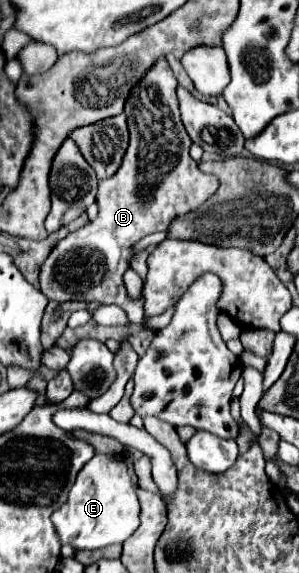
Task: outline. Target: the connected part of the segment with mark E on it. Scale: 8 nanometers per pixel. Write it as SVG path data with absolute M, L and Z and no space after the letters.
M95 455L85 467L79 471L77 481L69 493L69 499L51 515L55 531L61 543L69 543L75 549L101 549L111 543L123 543L129 539L139 527L139 499L137 499L137 479L133 471L133 463L123 455Z

